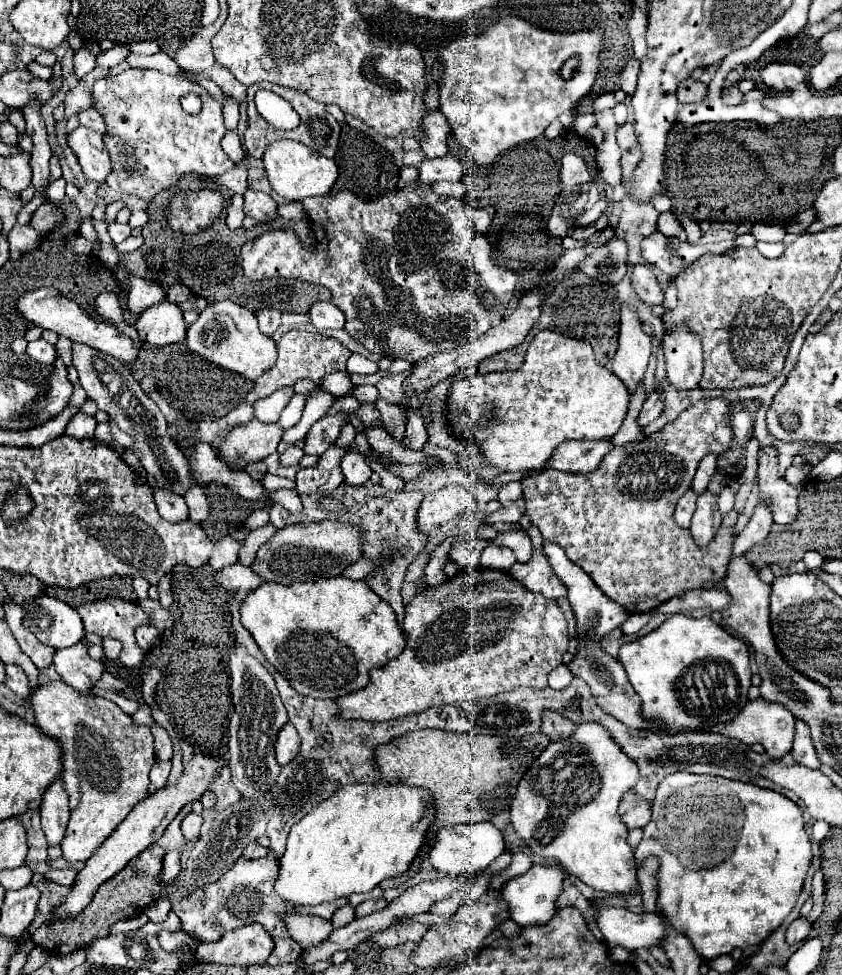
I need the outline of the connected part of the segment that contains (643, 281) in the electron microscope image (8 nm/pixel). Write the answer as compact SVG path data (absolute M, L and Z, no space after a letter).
M644 265L634 267L632 287L646 305L664 305L664 291L650 267L644 267Z

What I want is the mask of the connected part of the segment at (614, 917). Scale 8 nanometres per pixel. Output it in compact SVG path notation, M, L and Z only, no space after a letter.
M594 907L598 929L608 947L626 947L636 951L640 947L658 947L666 937L666 923L652 913L632 913L624 907Z

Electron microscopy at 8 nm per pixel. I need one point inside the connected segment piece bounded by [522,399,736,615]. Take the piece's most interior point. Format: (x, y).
(617, 524)

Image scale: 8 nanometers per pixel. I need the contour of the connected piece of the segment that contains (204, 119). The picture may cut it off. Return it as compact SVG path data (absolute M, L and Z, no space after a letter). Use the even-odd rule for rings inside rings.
M128 69L120 75L98 79L94 83L94 99L108 123L104 141L112 157L112 173L106 185L112 191L154 199L158 191L176 187L184 175L220 175L234 167L234 161L220 145L226 133L222 105L190 77L170 77L152 69ZM190 91L202 99L202 109L196 115L184 113L180 107L180 97Z

